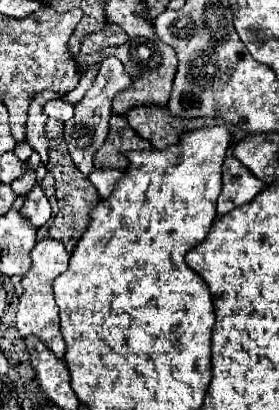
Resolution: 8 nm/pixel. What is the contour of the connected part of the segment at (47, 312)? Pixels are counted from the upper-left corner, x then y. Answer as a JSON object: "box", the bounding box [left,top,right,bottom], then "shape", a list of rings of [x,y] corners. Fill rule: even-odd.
{"box":[17,238,69,358],"shape":[[[45,238],[45,240],[37,242],[35,248],[31,250],[31,260],[33,260],[33,266],[21,280],[23,294],[19,296],[19,306],[17,306],[17,330],[19,330],[19,334],[23,338],[29,336],[29,334],[41,338],[55,352],[57,358],[63,358],[65,342],[63,342],[63,336],[59,332],[59,308],[57,308],[57,304],[53,300],[51,284],[61,272],[67,270],[69,254],[67,254],[65,246],[59,244],[57,240]]]}

